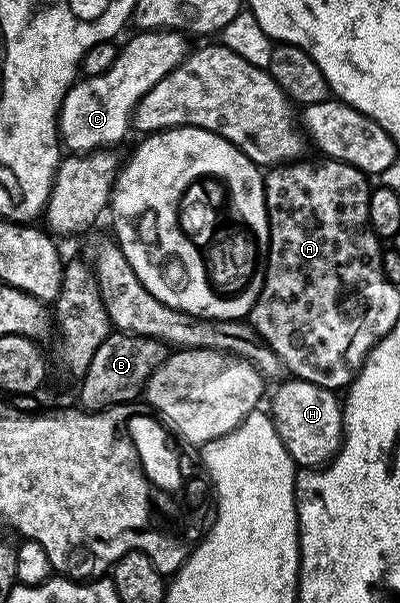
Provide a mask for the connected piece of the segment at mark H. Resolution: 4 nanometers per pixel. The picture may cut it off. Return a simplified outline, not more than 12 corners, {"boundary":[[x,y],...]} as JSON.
{"boundary":[[283,379],[269,412],[296,466],[343,445],[336,390]]}

